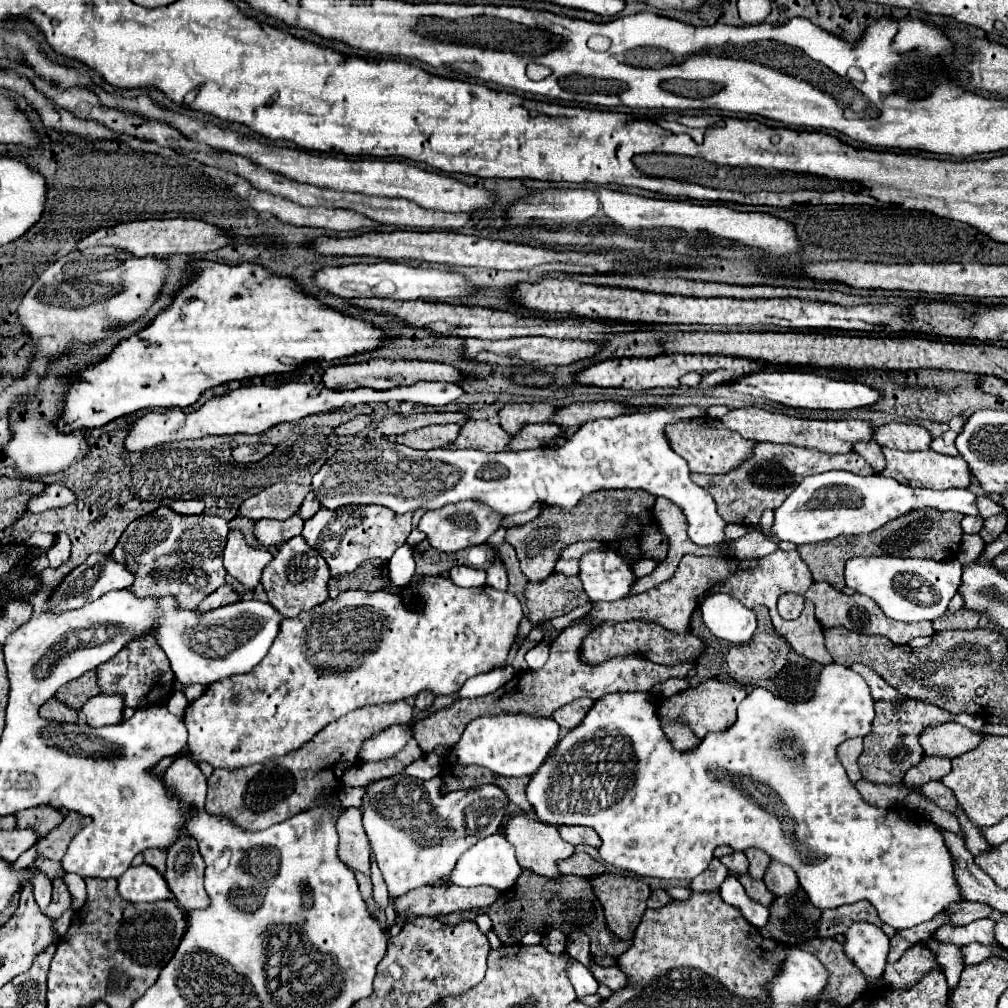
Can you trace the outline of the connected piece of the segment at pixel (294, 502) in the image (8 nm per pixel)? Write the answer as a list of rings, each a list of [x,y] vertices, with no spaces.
[[[293,482],[273,484],[269,488],[261,490],[257,496],[247,498],[241,504],[241,514],[251,520],[291,518],[303,504],[309,490],[311,490],[309,486],[301,486],[301,484],[293,484]]]

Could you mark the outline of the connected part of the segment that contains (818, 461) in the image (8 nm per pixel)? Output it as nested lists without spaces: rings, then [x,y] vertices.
[[[757,444],[755,456],[751,456],[751,460],[747,460],[747,464],[739,466],[735,472],[729,472],[723,476],[691,474],[691,480],[713,496],[717,504],[717,514],[727,524],[757,526],[761,520],[761,514],[765,510],[777,510],[805,476],[813,476],[829,470],[845,470],[859,476],[875,474],[873,468],[855,452],[827,454],[827,452],[807,450],[799,446],[787,446],[787,444]]]

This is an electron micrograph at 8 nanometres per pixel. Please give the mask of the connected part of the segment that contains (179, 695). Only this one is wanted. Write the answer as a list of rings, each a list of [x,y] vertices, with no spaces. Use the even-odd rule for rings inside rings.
[[[175,691],[175,694],[171,696],[169,700],[169,710],[175,714],[175,716],[183,716],[185,714],[185,708],[187,708],[187,698],[182,691]]]

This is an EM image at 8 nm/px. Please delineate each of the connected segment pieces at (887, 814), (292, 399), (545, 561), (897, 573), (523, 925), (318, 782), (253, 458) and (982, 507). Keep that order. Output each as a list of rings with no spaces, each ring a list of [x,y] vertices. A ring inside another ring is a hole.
[[[835,662],[827,664],[827,666],[823,666],[819,676],[821,676],[821,686],[817,686],[813,700],[799,702],[799,704],[767,702],[767,690],[765,688],[753,688],[747,694],[747,698],[739,704],[737,722],[731,728],[727,728],[723,732],[707,734],[697,748],[691,748],[687,752],[675,750],[673,744],[669,742],[669,738],[665,736],[665,732],[661,730],[661,722],[657,718],[657,700],[655,700],[653,694],[649,694],[649,692],[613,692],[613,694],[607,694],[607,696],[599,698],[591,706],[587,716],[581,720],[581,724],[575,726],[573,730],[569,730],[563,736],[563,740],[559,740],[561,728],[553,718],[543,718],[543,716],[535,716],[535,714],[513,714],[513,712],[475,718],[471,724],[467,724],[459,744],[453,748],[453,762],[461,762],[461,764],[467,764],[467,766],[479,764],[483,768],[489,768],[495,774],[501,774],[501,776],[531,776],[541,766],[531,776],[531,780],[527,784],[527,790],[525,790],[527,800],[535,810],[535,818],[541,824],[551,824],[551,826],[565,824],[565,826],[589,826],[589,828],[593,828],[603,840],[603,844],[599,848],[601,858],[607,864],[617,866],[621,870],[631,870],[639,876],[653,876],[653,878],[665,878],[665,880],[669,880],[669,878],[693,880],[697,874],[703,872],[703,868],[709,866],[709,862],[713,858],[713,850],[717,846],[727,844],[727,846],[731,846],[733,850],[739,850],[739,852],[755,846],[755,848],[763,848],[773,860],[779,860],[781,864],[791,866],[795,870],[797,878],[799,878],[801,888],[807,892],[811,904],[815,904],[817,908],[821,908],[821,910],[839,908],[843,904],[867,900],[875,906],[877,916],[881,918],[883,924],[889,924],[895,930],[913,928],[917,924],[923,924],[923,922],[931,920],[935,914],[945,910],[947,904],[963,900],[959,896],[957,886],[955,886],[953,860],[949,856],[949,850],[947,850],[947,846],[943,842],[943,836],[941,836],[941,830],[937,826],[933,826],[933,824],[911,824],[911,822],[907,822],[899,816],[899,808],[895,808],[895,810],[875,808],[875,806],[867,804],[861,798],[861,794],[857,792],[857,788],[849,782],[845,768],[837,758],[837,746],[841,742],[849,740],[849,738],[865,736],[871,730],[871,722],[873,722],[873,716],[875,716],[875,712],[873,712],[875,700],[871,698],[865,680],[847,666],[839,666]]]
[[[287,382],[279,386],[241,386],[225,396],[207,400],[197,412],[183,412],[179,408],[169,408],[163,412],[149,412],[143,418],[133,422],[133,428],[125,440],[129,452],[147,450],[163,442],[203,438],[203,436],[233,436],[233,434],[263,434],[269,428],[283,422],[297,422],[311,414],[333,412],[345,404],[381,404],[381,402],[413,402],[425,406],[445,406],[455,402],[463,392],[457,384],[439,384],[439,382],[421,382],[413,386],[397,386],[391,390],[373,390],[373,388],[355,388],[355,390],[331,390],[325,384],[305,384],[305,382]]]
[[[599,490],[599,492],[587,494],[579,502],[579,506],[573,506],[567,512],[561,510],[559,506],[545,506],[535,520],[531,520],[523,526],[509,528],[505,538],[515,548],[519,564],[521,564],[521,572],[527,576],[527,580],[541,582],[543,578],[553,574],[555,562],[559,560],[563,548],[567,548],[569,544],[575,544],[579,540],[597,540],[597,542],[615,546],[615,544],[619,544],[621,530],[625,528],[623,524],[627,524],[629,518],[639,518],[639,522],[643,524],[643,530],[639,532],[639,556],[651,558],[655,562],[663,562],[667,558],[669,544],[667,544],[667,536],[659,530],[655,516],[653,516],[655,500],[657,500],[655,496],[651,496],[643,490],[635,490],[635,492],[631,492],[631,490]]]
[[[875,556],[875,558],[849,558],[845,562],[847,588],[867,594],[873,598],[883,612],[901,622],[937,620],[947,612],[949,600],[957,594],[961,584],[963,564],[957,558],[949,560],[923,560],[923,558],[897,558],[897,556]]]
[[[523,870],[519,880],[513,888],[501,894],[497,902],[493,902],[487,908],[477,910],[481,914],[487,914],[493,922],[493,930],[501,938],[503,944],[517,944],[521,936],[529,930],[547,934],[549,930],[557,928],[565,936],[569,936],[573,930],[583,930],[591,938],[591,954],[597,956],[621,956],[629,950],[631,940],[617,938],[605,922],[603,906],[593,894],[593,886],[587,878],[579,876],[563,876],[559,880],[543,880],[543,876],[535,876],[533,872]]]
[[[405,700],[401,702],[391,702],[391,704],[377,704],[377,706],[363,706],[359,710],[353,710],[345,716],[341,716],[339,720],[327,724],[313,740],[309,740],[307,744],[303,744],[299,750],[293,750],[285,756],[279,758],[271,758],[265,760],[261,764],[253,764],[253,766],[245,766],[245,768],[235,768],[235,770],[225,770],[225,768],[215,768],[211,778],[209,778],[209,792],[207,792],[207,800],[205,800],[205,810],[209,814],[225,814],[229,816],[237,826],[247,828],[247,830],[263,830],[269,828],[273,824],[279,824],[299,812],[311,810],[317,802],[327,800],[327,804],[333,804],[337,808],[337,816],[345,810],[337,798],[337,792],[343,788],[341,776],[347,768],[355,766],[359,762],[359,752],[363,742],[375,734],[379,734],[381,730],[395,726],[395,724],[409,724],[413,718],[413,706]]]
[[[249,444],[249,446],[237,446],[233,450],[233,458],[237,464],[253,464],[259,462],[261,458],[265,458],[267,454],[271,454],[275,450],[275,446],[271,444]]]
[[[981,496],[981,498],[977,498],[977,508],[979,508],[981,518],[989,518],[989,516],[993,516],[993,514],[1003,512],[1003,506],[1001,506],[1001,504],[995,504],[989,496]]]

